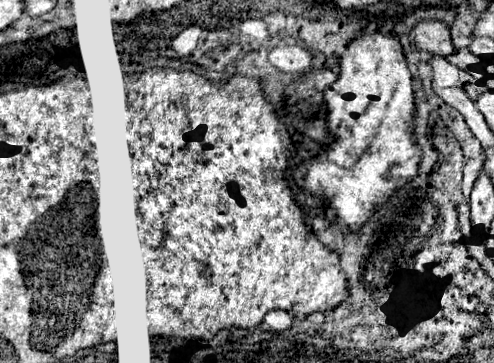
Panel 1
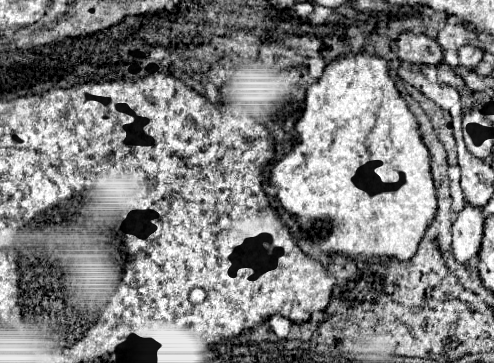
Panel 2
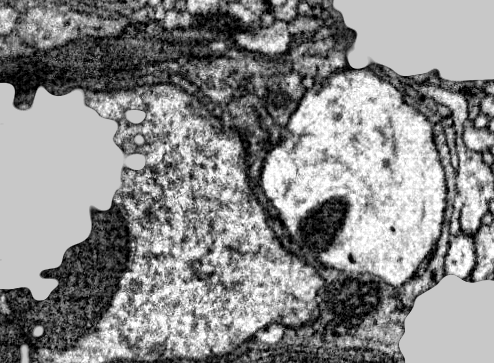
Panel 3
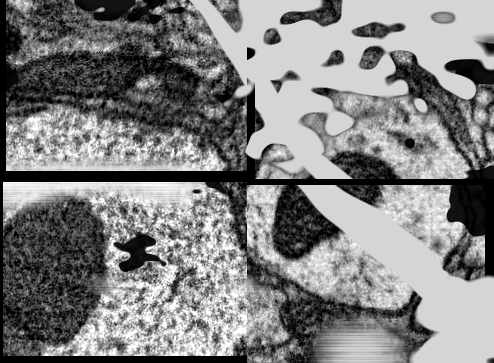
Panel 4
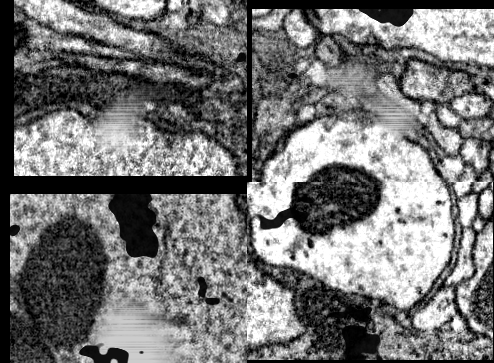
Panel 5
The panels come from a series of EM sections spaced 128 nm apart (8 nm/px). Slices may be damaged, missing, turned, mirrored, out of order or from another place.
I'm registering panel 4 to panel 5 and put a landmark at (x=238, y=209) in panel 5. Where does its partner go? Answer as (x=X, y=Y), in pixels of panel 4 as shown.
(x=219, y=198)

